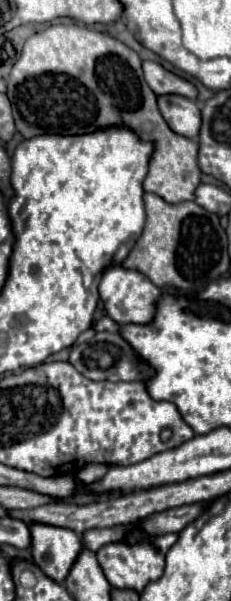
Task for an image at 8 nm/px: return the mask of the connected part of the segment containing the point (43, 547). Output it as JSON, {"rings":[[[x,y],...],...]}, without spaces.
{"rings":[[[30,524],[34,564],[54,582],[64,582],[84,544],[74,530]]]}

